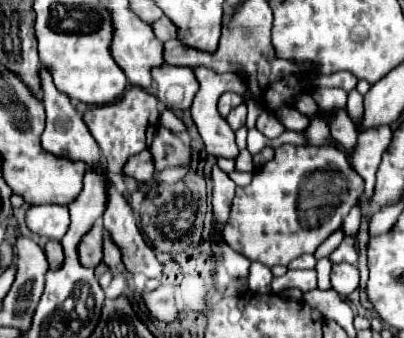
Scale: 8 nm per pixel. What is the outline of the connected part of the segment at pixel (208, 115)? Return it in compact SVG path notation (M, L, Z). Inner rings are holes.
M197 66L193 68L193 74L195 78L199 80L199 92L195 94L193 98L193 104L191 104L191 118L205 142L205 148L209 154L213 156L225 156L225 158L236 158L239 154L239 149L236 144L235 132L231 130L231 126L227 124L227 120L219 114L217 110L217 102L219 102L219 96L223 92L233 91L237 93L244 93L247 89L245 81L233 72L227 72L227 74L217 74L213 72L211 68L205 68L205 66Z

